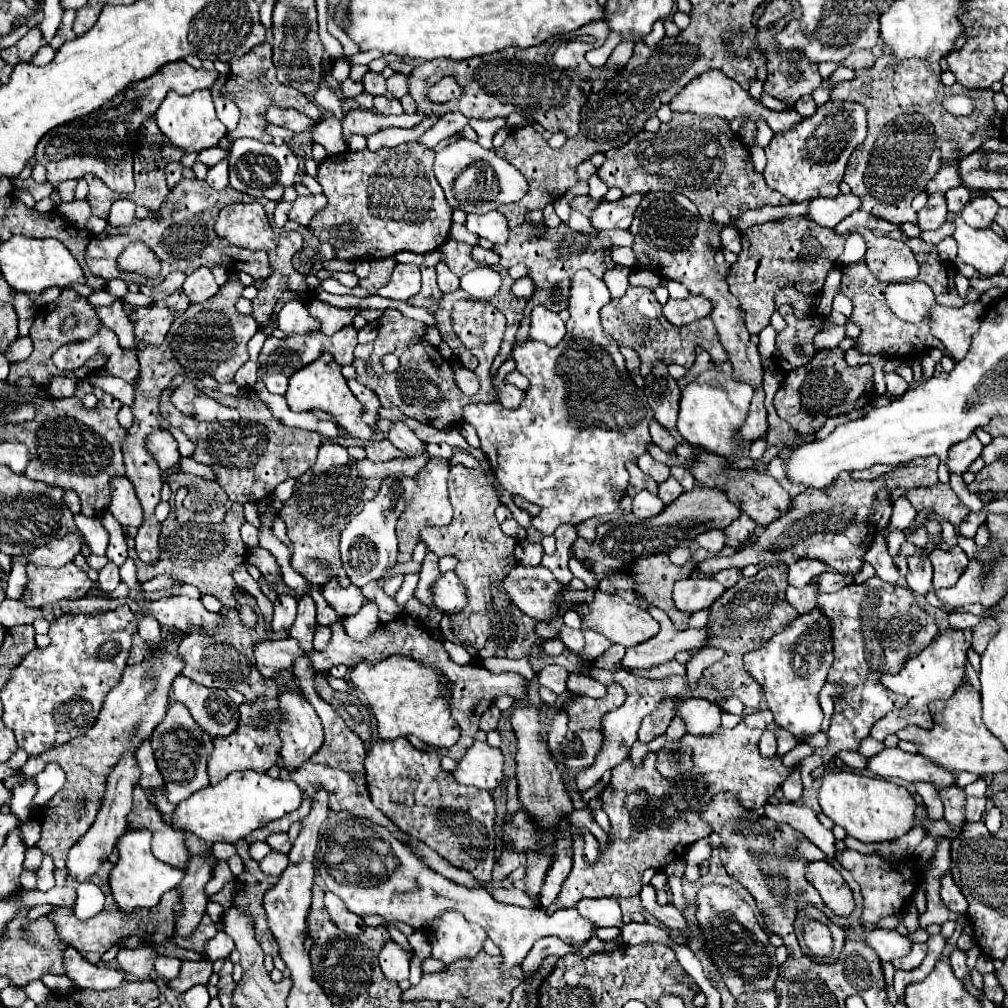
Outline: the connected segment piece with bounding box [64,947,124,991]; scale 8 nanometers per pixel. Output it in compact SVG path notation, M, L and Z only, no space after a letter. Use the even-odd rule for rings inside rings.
M68 947L64 951L64 963L66 975L74 979L76 985L82 989L116 989L124 981L124 971L92 965L74 947Z

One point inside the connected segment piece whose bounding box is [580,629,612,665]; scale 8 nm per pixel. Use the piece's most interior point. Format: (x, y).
(596, 644)

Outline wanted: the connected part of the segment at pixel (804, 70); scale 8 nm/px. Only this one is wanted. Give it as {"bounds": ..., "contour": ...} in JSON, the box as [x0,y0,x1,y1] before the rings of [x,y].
{"bounds":[764,51,822,109],"contour":[[[794,51],[788,53],[780,65],[778,61],[776,65],[768,63],[768,81],[764,83],[764,93],[784,101],[786,107],[792,109],[794,103],[802,95],[810,95],[820,85],[820,81],[822,77],[818,73],[818,65]]]}

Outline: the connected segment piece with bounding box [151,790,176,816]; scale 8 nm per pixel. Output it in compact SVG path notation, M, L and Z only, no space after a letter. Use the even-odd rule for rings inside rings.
M159 790L153 791L151 801L156 807L156 809L163 815L167 814L168 816L170 816L174 812L174 809L176 808L176 805L170 803L166 799L165 794Z

